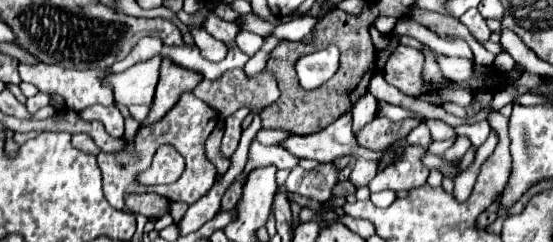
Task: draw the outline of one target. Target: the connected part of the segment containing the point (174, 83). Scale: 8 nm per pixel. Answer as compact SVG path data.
M164 58L160 68L160 82L156 88L156 98L150 106L146 120L140 126L150 126L162 120L162 116L166 116L166 112L180 100L182 92L192 92L200 80L202 80L200 72L182 68L174 64L170 58Z

